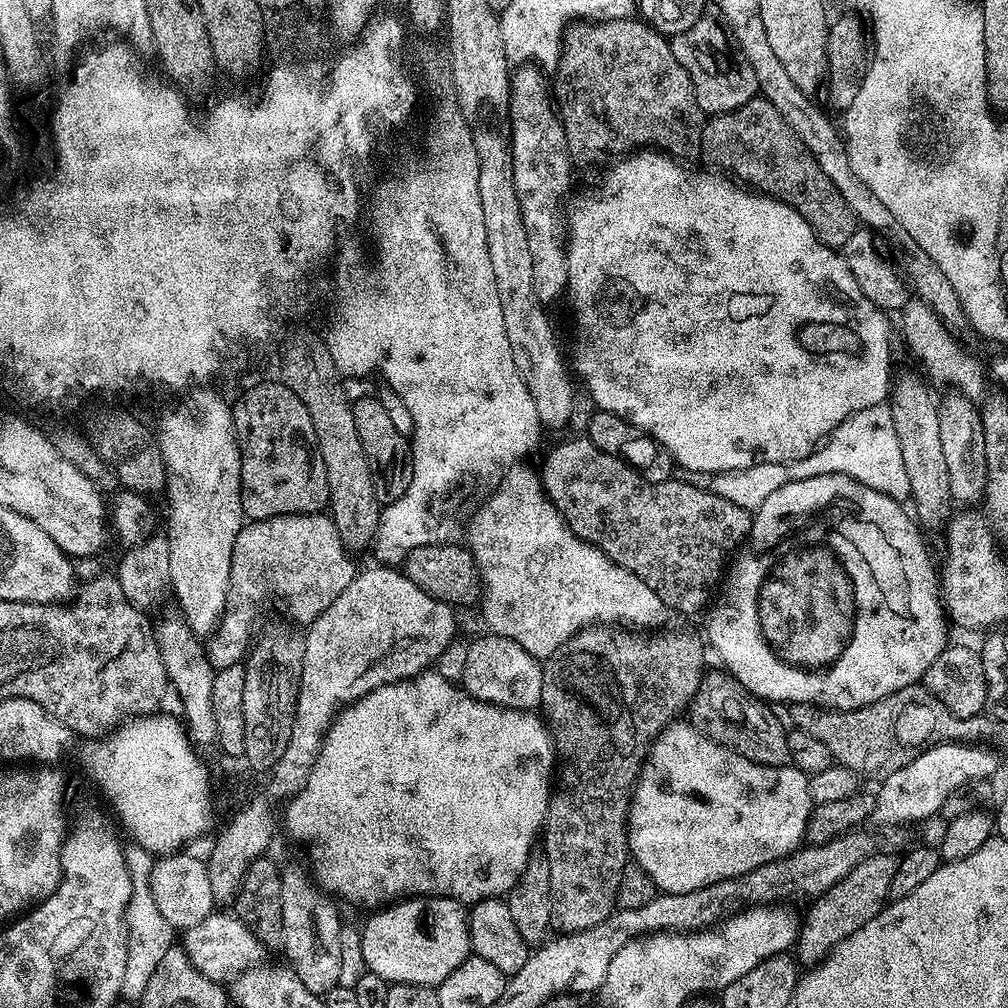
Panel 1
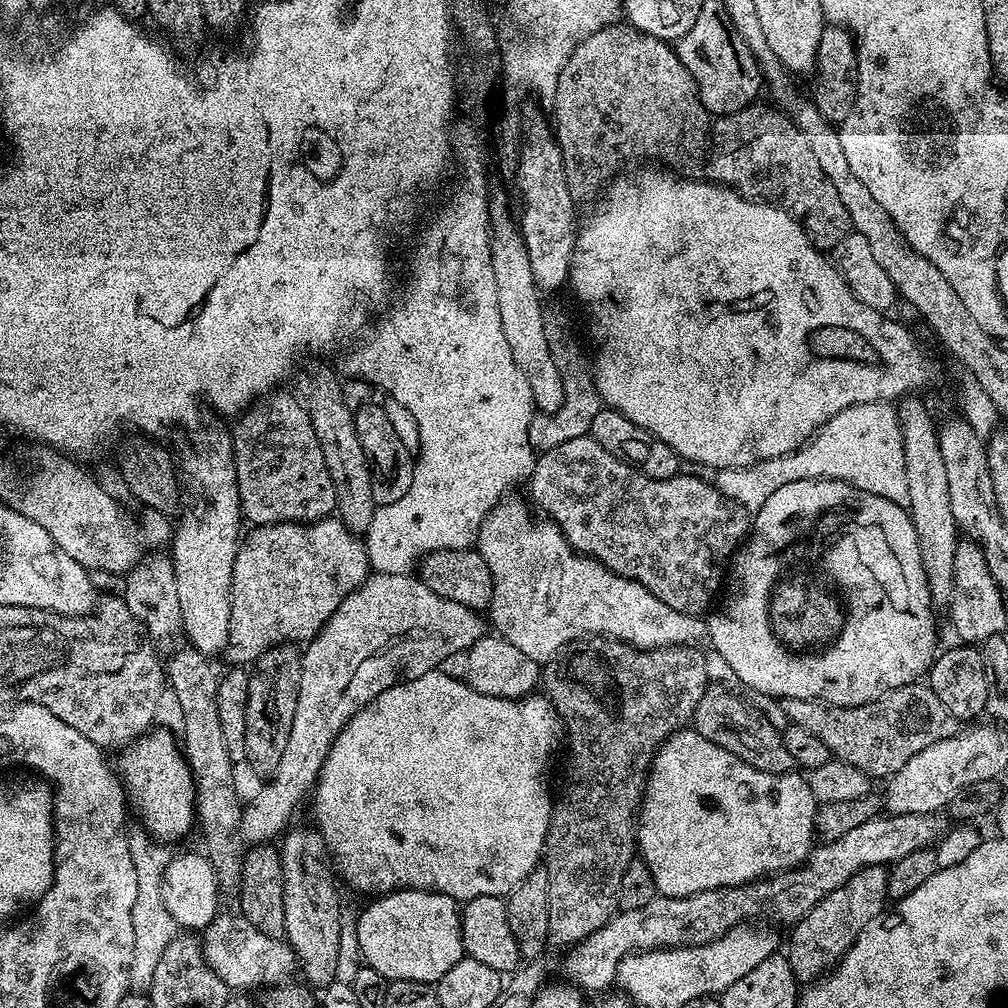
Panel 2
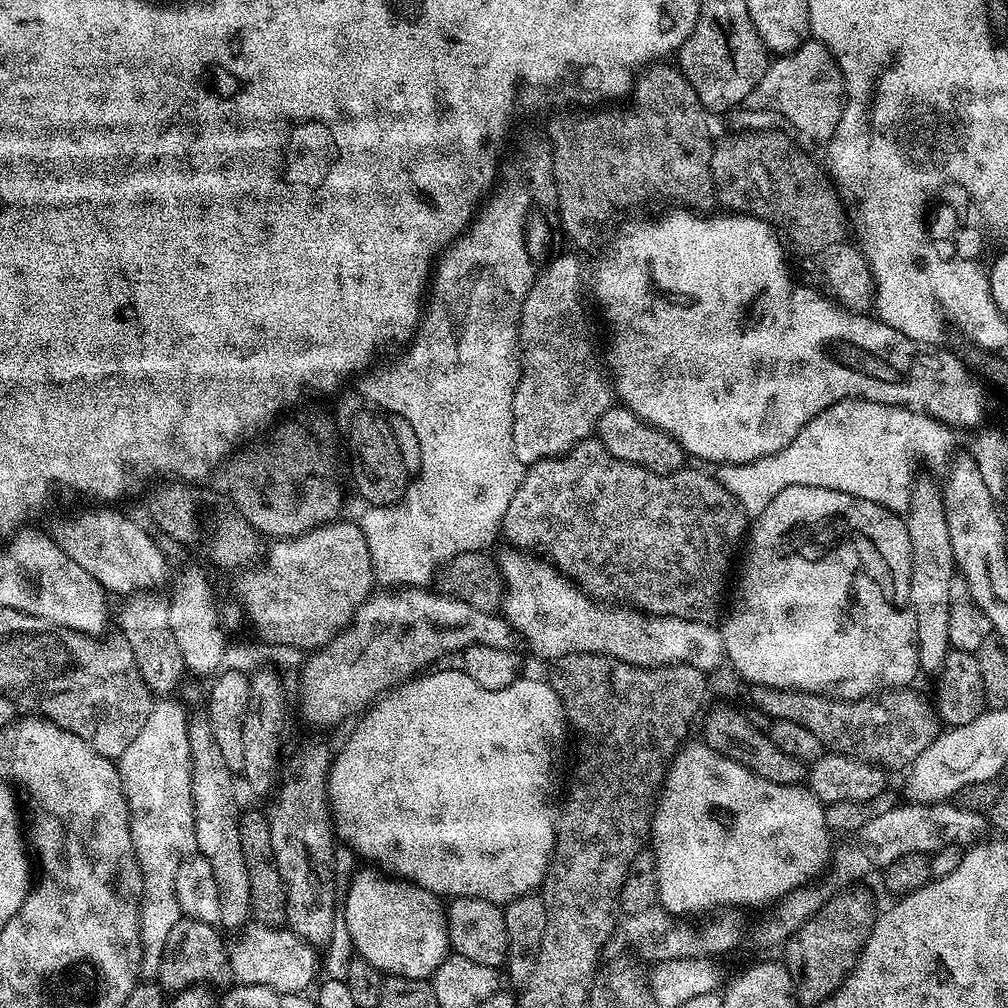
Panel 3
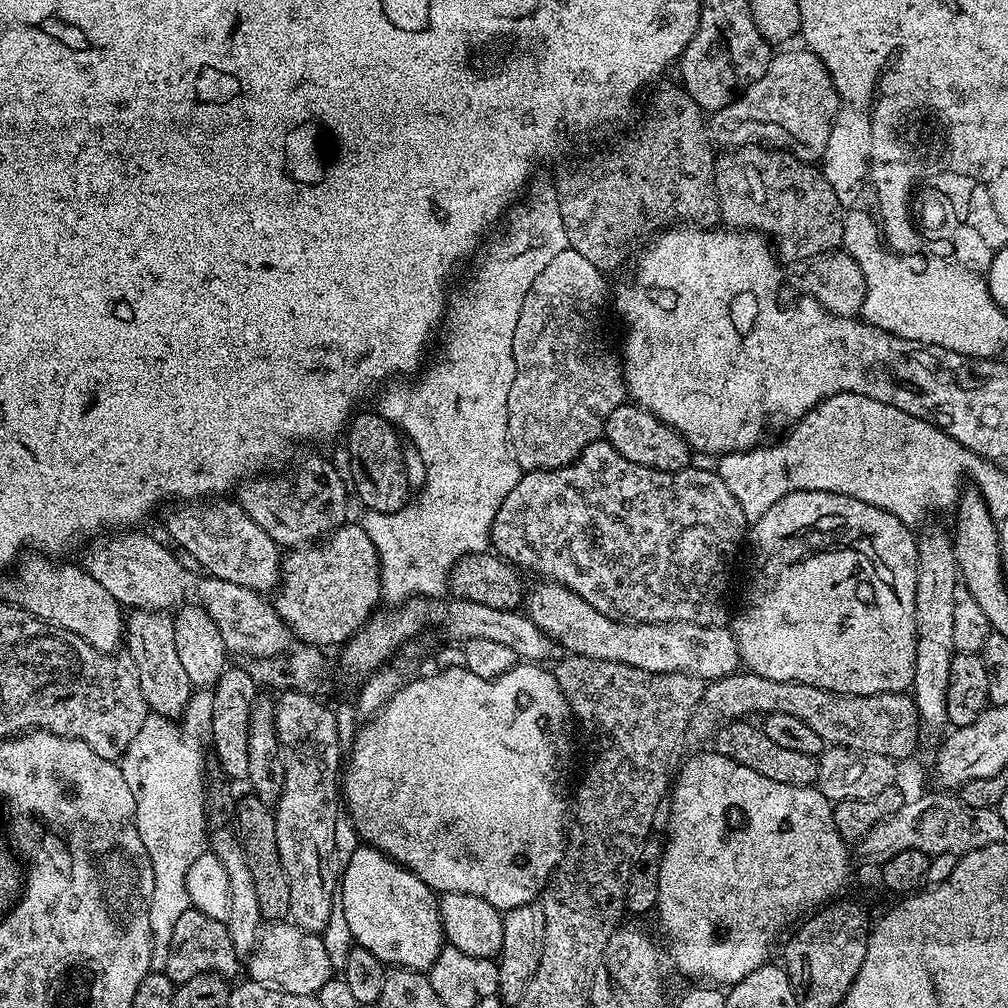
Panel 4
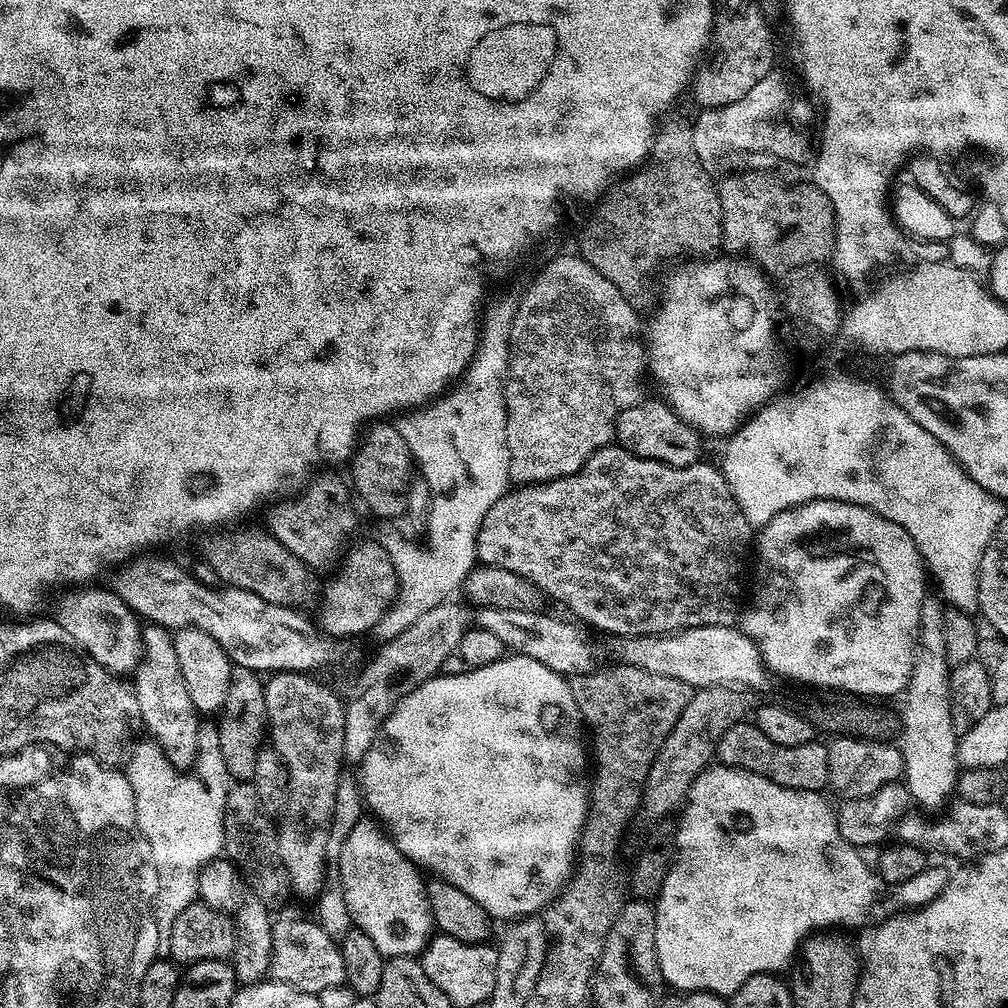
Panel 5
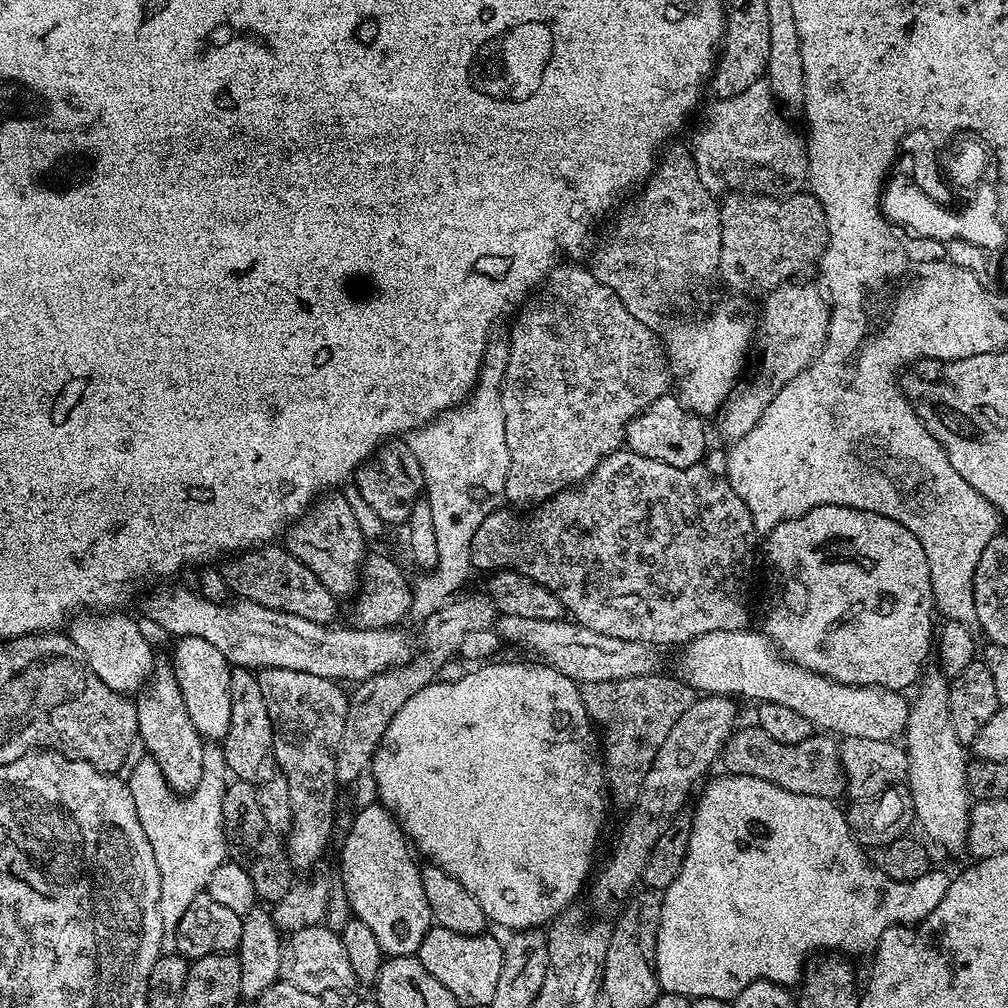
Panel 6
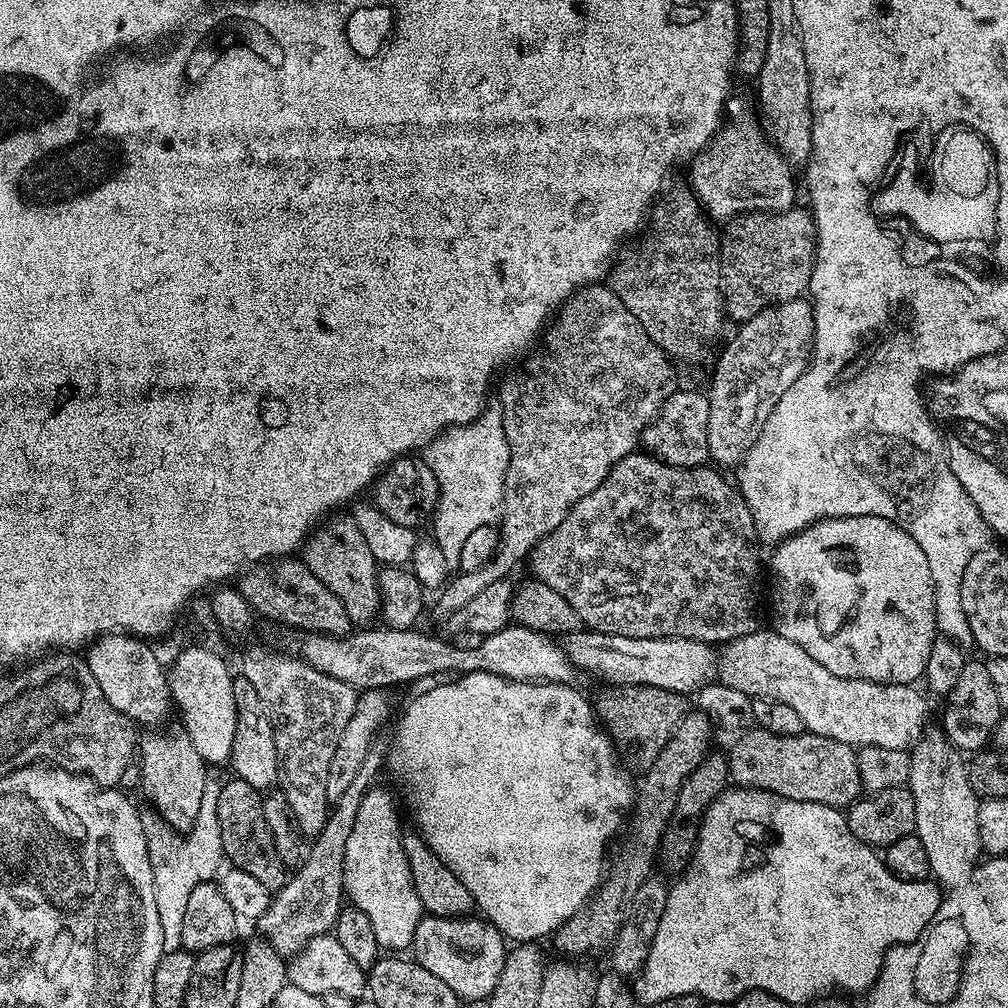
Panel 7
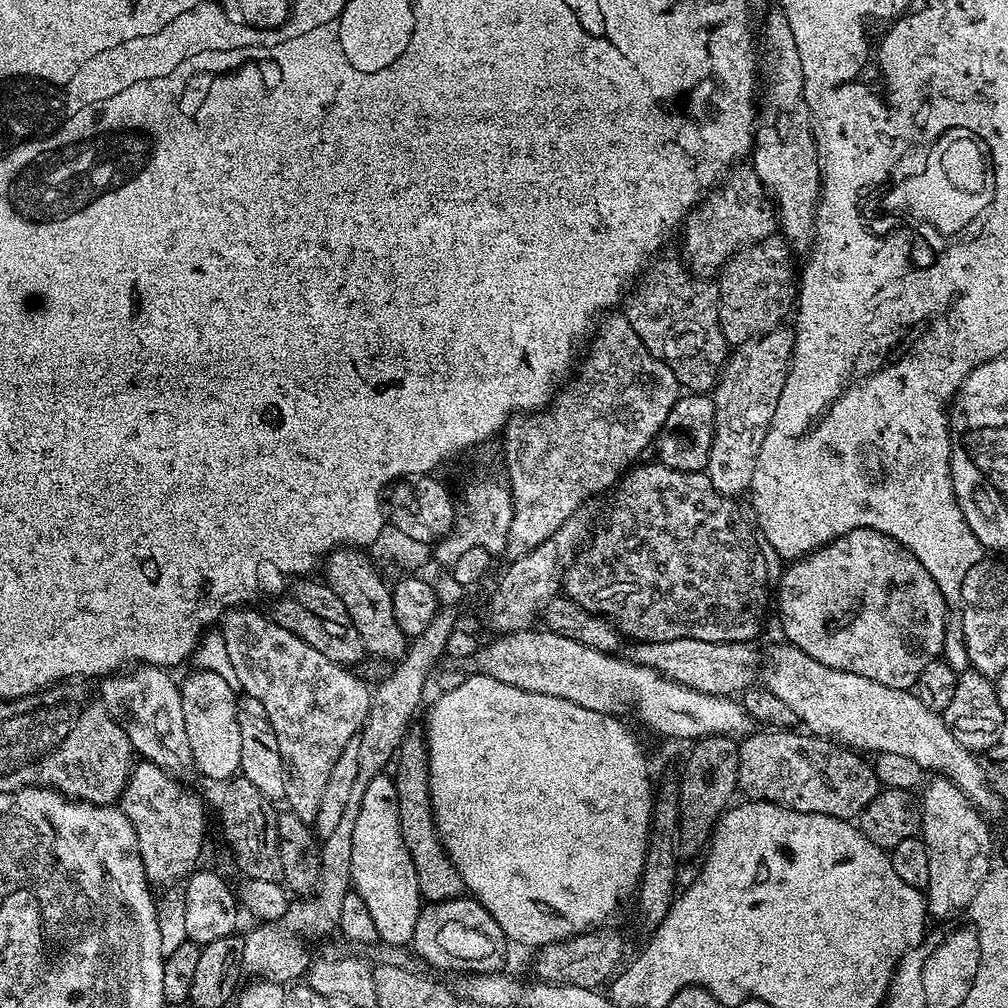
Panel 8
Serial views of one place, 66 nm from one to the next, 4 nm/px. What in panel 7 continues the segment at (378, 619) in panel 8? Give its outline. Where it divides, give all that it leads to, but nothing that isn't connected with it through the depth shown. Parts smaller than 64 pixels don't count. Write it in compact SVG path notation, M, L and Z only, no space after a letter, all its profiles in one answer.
M352 518L331 520L309 535L302 548L304 565L311 570L314 578L318 578L318 582L322 582L322 586L329 588L344 603L346 614L354 626L371 625L371 620L375 616L377 619L382 612L378 563Z

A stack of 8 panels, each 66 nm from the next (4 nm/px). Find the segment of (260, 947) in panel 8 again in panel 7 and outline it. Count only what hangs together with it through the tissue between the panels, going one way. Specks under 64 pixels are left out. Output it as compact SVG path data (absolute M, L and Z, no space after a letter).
M356 801L331 809L326 826L314 838L311 846L307 849L304 863L300 865L295 874L289 875L288 883L273 895L271 906L266 910L266 914L260 916L258 921L258 927L260 927L259 935L267 940L268 945L280 957L291 958L297 956L311 940L319 936L329 935L335 929L336 919L346 900L342 862L346 858L346 841L350 838L350 826L354 826L354 818L356 817L357 810L358 805Z

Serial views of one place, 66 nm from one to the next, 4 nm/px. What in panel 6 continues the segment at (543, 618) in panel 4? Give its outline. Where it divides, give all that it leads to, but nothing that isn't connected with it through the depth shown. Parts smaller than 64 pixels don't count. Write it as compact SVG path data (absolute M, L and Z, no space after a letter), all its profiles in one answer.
M720 630L702 634L683 649L683 679L700 694L779 702L810 718L813 729L840 738L896 740L905 735L910 700L903 691L858 684L837 684L785 660L763 631Z

